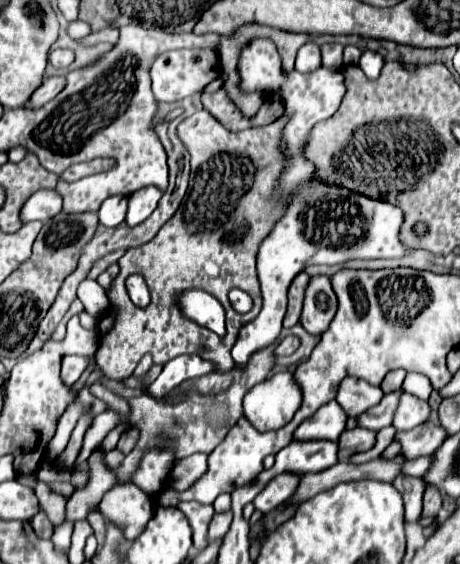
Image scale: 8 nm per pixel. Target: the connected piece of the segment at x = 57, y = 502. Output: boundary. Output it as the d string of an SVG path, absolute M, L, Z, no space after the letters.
M36 482L36 488L34 488L38 500L40 500L40 508L42 512L48 516L48 520L54 524L54 526L60 526L62 522L66 522L66 504L68 504L68 496L62 496L62 494L56 494L48 488L48 484L44 482Z

